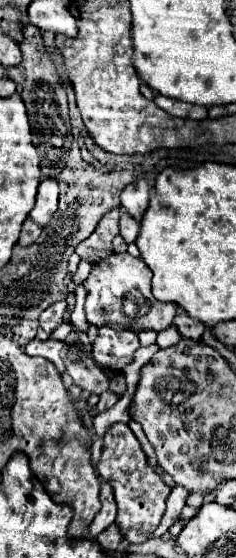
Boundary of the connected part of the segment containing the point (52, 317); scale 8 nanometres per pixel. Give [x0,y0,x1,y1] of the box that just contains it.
[40,301,66,335]

